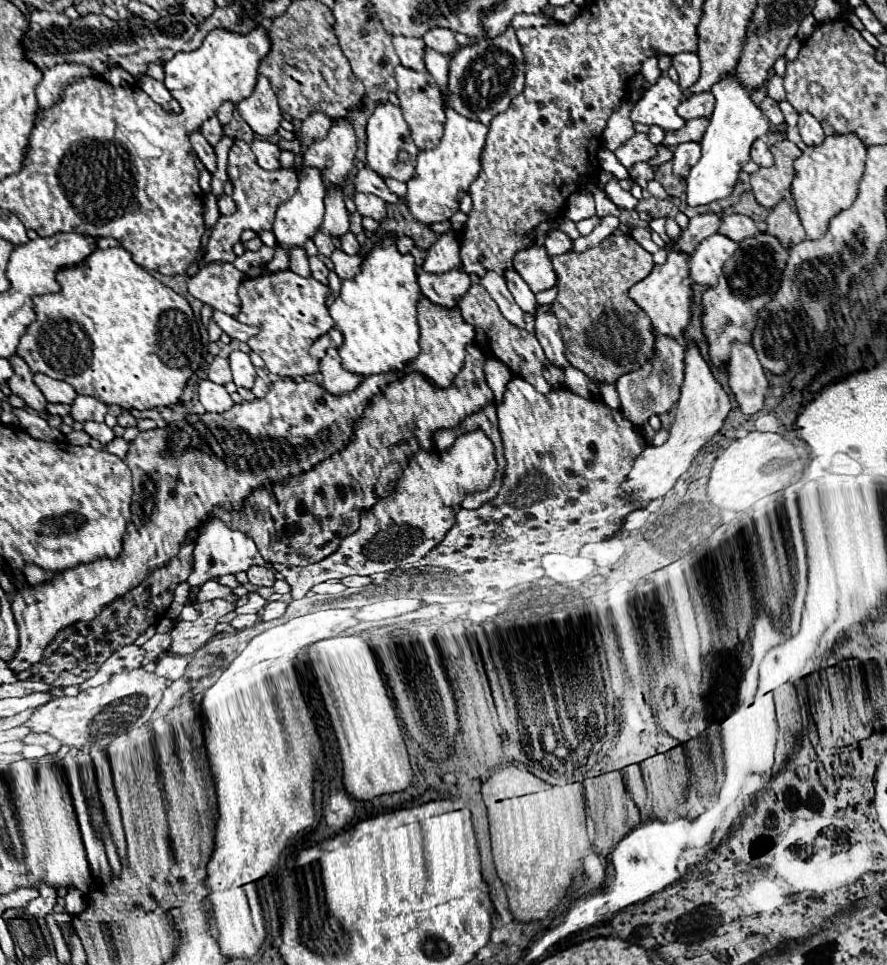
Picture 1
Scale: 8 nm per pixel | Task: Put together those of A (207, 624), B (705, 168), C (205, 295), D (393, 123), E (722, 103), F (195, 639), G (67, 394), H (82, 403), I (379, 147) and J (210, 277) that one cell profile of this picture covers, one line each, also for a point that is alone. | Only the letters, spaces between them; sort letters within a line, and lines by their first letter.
A F
B E
C J
D I
G
H

